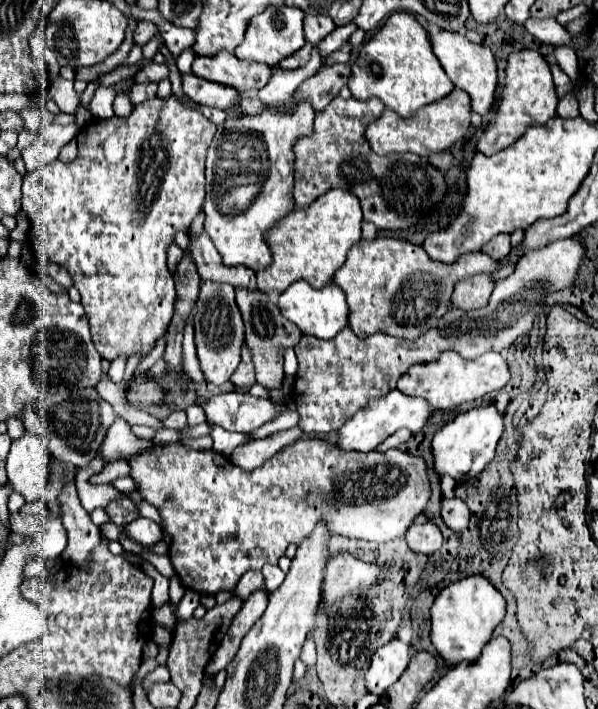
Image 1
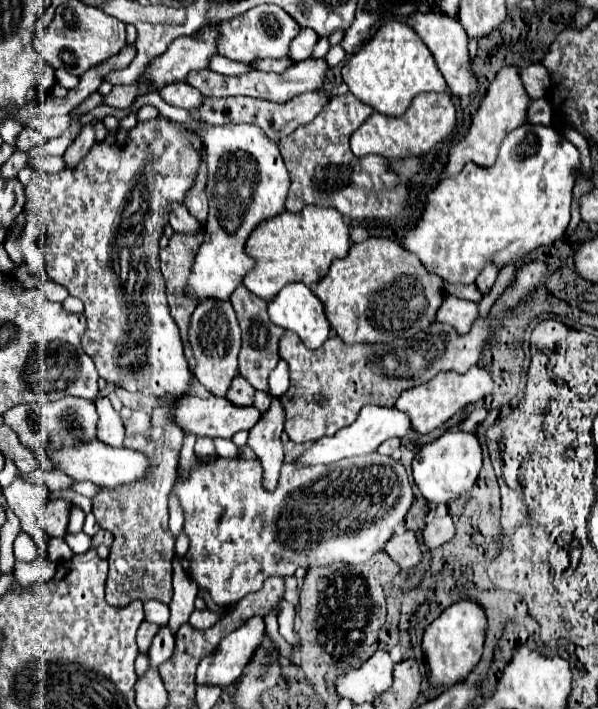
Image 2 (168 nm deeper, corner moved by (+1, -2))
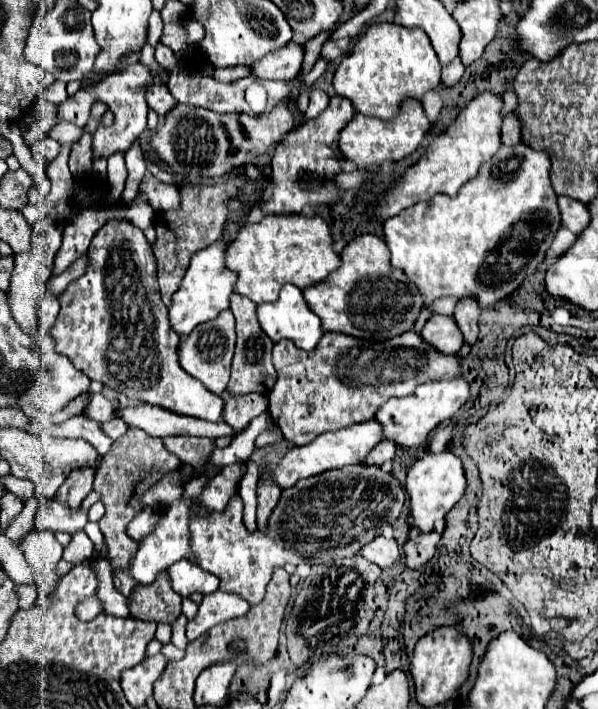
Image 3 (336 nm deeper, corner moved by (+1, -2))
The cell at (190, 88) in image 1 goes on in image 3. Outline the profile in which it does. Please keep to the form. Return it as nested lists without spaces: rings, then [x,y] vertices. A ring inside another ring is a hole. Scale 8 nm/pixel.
[[[164,83],[150,85],[150,93],[146,97],[148,97],[150,109],[154,109],[158,115],[166,115],[176,105],[176,99],[172,97],[170,89]]]

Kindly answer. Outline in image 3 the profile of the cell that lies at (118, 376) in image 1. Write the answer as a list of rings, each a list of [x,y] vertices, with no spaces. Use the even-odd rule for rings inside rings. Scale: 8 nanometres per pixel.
[[[74,415],[68,421],[60,423],[54,427],[54,435],[60,437],[74,437],[74,439],[84,439],[88,441],[100,455],[108,453],[114,439],[102,431],[102,423],[94,421],[86,415]]]

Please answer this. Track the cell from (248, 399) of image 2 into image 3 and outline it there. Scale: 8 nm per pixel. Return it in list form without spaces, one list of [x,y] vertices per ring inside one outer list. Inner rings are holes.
[[[224,393],[224,421],[230,421],[238,431],[242,431],[254,417],[258,417],[268,407],[266,395],[260,393],[246,393],[246,395],[232,395]]]

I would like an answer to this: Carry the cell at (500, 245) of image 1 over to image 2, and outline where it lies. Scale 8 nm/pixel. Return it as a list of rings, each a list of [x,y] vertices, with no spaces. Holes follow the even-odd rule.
[[[488,263],[488,265],[484,267],[484,271],[482,271],[482,273],[478,275],[478,279],[476,279],[476,287],[478,287],[478,291],[482,293],[482,297],[492,289],[496,277],[498,277],[498,269],[496,269],[492,263]]]

